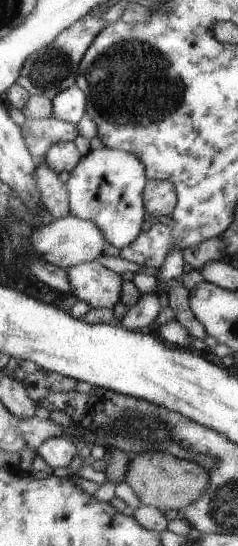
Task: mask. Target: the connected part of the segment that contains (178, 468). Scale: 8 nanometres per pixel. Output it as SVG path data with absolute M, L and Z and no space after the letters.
M148 450L134 455L125 481L134 490L142 505L161 511L170 509L180 511L204 494L209 483L209 472L197 463L174 457L169 452Z

